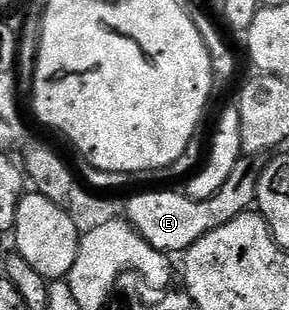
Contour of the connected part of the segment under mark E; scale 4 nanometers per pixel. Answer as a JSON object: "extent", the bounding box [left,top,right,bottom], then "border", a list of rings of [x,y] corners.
{"extent":[125,156,260,256],"border":[[[244,156],[237,160],[237,168],[229,172],[229,180],[217,188],[217,192],[212,198],[205,200],[193,200],[188,198],[186,193],[175,190],[147,190],[144,194],[135,194],[131,199],[125,202],[125,218],[130,222],[131,227],[143,237],[153,248],[162,250],[168,256],[182,255],[201,236],[221,228],[221,224],[229,224],[229,220],[237,220],[237,216],[248,213],[256,205],[259,192],[259,172],[260,163],[254,157]]]}

